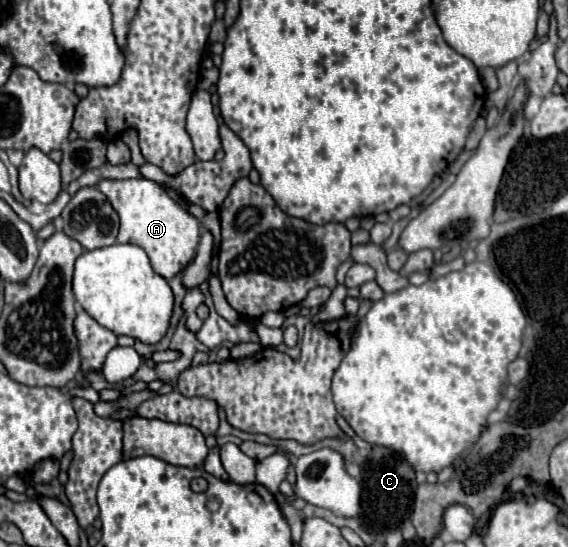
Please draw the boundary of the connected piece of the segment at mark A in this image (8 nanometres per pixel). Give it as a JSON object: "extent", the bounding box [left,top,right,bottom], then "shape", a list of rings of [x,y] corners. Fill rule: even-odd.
{"extent":[98,178,200,280],"shape":[[[106,178],[100,180],[98,190],[110,200],[112,208],[120,216],[118,242],[130,242],[142,246],[152,262],[154,272],[166,280],[180,274],[188,266],[198,246],[200,222],[164,186],[146,178],[134,178],[134,180]]]}

